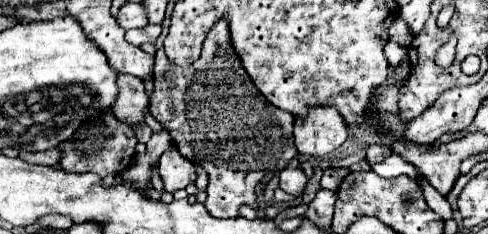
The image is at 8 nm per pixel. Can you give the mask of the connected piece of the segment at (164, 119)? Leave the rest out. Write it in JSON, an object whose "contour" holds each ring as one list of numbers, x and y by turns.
{"contour":[[168,20,162,24,162,34,156,40,156,66,154,66,154,94,150,96,150,114,170,132,172,144,178,148,178,152,190,160,192,164,200,164,208,174,208,198,204,202,206,210,214,218,236,218,240,216,240,206,258,208,256,204,256,184,266,172,280,172,286,168,286,164,298,154,294,148,294,116,290,112,278,110,272,106,260,90,252,84,250,76,242,68,232,44,230,44,230,32,228,22,218,20,212,30,208,32,202,56,188,68,180,68,172,64,162,48,162,38,168,32]]}

